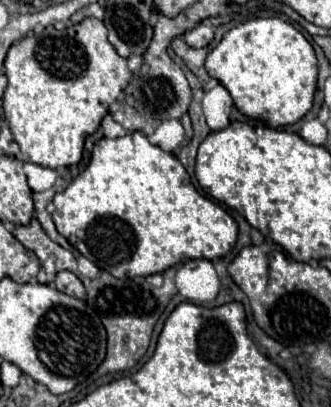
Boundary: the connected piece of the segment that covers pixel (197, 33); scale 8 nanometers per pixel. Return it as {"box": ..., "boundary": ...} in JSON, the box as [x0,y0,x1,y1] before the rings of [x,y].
{"box":[184,24,214,48],"boundary":[[[198,24],[188,34],[184,34],[184,42],[188,46],[192,46],[192,48],[204,48],[204,46],[208,46],[212,42],[212,38],[214,38],[214,32],[206,24]]]}

